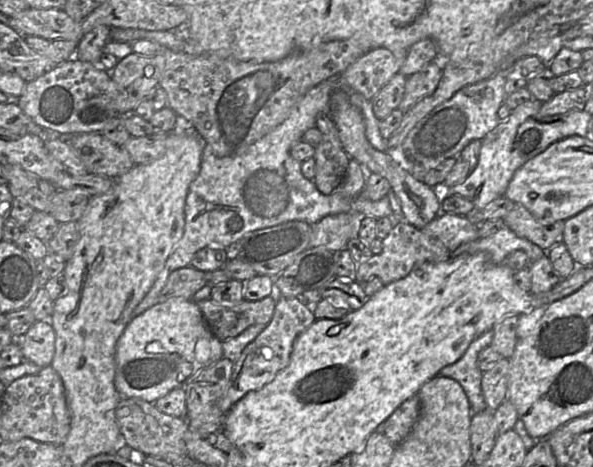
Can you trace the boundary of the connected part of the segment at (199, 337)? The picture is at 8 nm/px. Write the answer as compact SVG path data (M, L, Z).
M170 298L132 318L125 327L116 343L114 384L123 397L139 398L154 404L171 390L184 387L198 372L222 357L222 341L210 330L197 303L184 298Z

